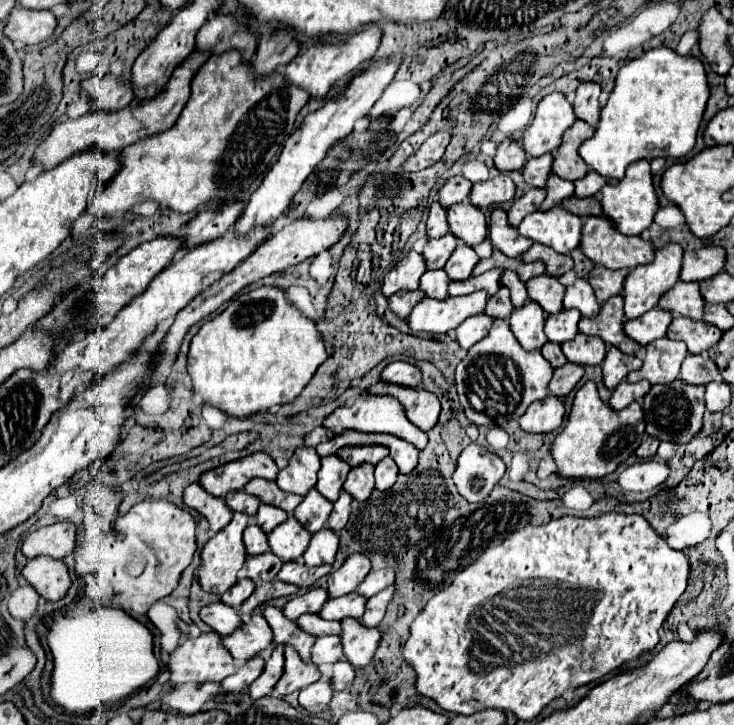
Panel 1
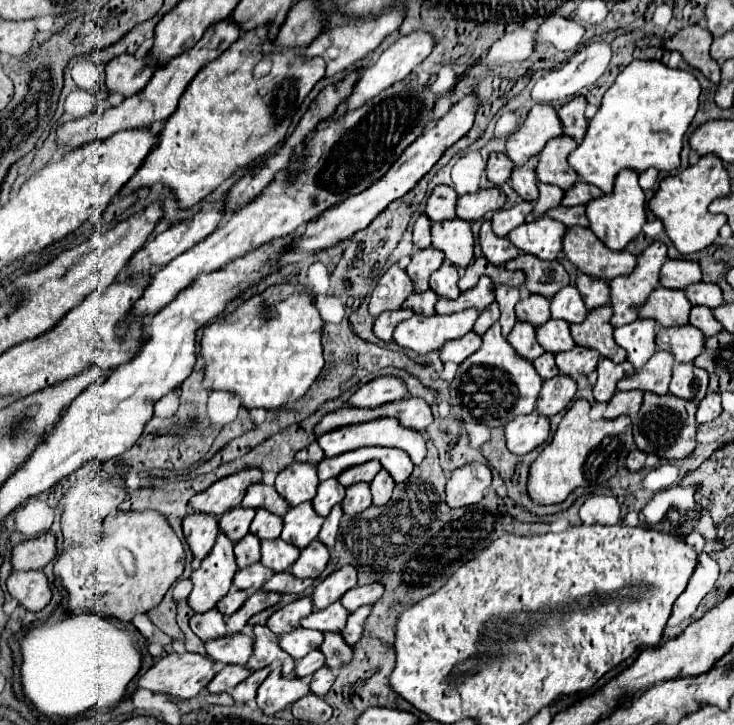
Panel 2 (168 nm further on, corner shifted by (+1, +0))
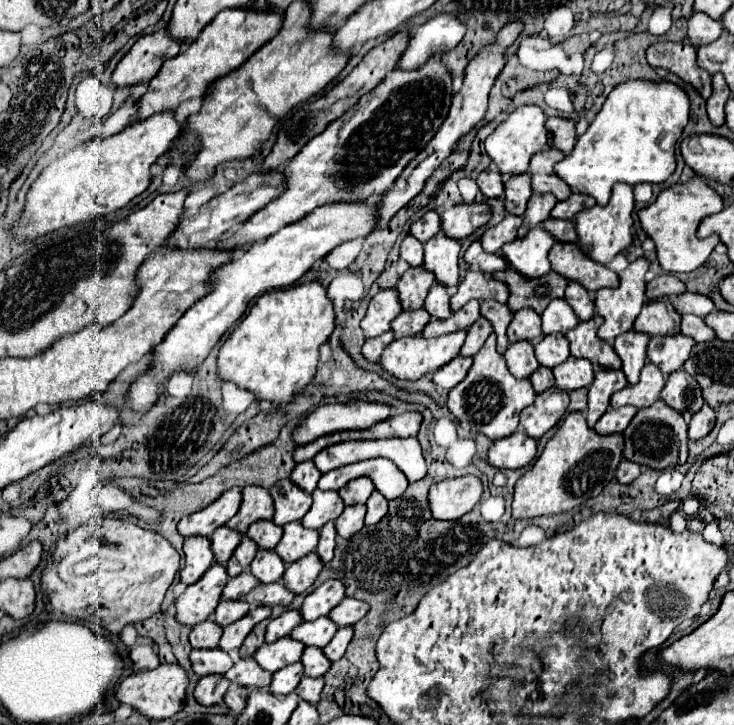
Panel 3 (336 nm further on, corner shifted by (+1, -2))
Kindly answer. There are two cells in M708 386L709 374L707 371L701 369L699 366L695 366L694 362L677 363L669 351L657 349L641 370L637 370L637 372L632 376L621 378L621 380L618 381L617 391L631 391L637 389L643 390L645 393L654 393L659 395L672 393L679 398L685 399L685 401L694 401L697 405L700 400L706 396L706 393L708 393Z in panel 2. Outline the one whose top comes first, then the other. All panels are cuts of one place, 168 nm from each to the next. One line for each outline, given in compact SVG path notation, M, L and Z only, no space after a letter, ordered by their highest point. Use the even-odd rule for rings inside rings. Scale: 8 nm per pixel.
M657 349L641 370L618 381L617 391L637 389L659 395L669 393L669 383L676 363L669 351Z
M694 362L674 365L669 393L675 394L685 401L694 401L697 405L708 393L708 386L708 372L695 366Z

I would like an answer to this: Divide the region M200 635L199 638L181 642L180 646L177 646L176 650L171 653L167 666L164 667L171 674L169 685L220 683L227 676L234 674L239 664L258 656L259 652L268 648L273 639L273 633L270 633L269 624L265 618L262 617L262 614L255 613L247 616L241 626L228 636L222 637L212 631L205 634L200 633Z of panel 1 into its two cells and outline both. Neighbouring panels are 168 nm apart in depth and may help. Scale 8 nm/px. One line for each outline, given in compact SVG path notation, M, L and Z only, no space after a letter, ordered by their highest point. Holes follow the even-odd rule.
M252 613L234 632L222 637L222 645L233 655L235 663L242 664L268 648L272 639L273 633L262 614Z
M212 631L205 634L200 633L200 635L199 638L181 642L180 646L177 646L176 650L171 653L167 666L164 667L171 674L169 685L220 683L221 680L238 670L239 664L235 663L233 655L229 654L222 645L222 636Z

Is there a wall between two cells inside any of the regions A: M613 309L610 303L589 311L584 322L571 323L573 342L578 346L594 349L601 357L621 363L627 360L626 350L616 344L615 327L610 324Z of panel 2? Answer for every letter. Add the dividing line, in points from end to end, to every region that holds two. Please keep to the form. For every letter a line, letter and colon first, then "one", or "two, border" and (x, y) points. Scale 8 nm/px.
A: one

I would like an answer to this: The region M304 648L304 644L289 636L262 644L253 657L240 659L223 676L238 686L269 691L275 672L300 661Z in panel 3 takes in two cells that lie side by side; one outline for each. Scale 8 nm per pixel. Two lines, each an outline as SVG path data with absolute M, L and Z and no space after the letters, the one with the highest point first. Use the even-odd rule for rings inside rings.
M286 636L270 644L262 644L254 652L253 657L260 668L274 675L282 668L300 661L304 648L304 644L300 643L299 640Z
M249 657L240 659L239 662L233 664L232 668L225 672L223 676L230 683L238 686L269 691L273 675L260 668L254 657Z

